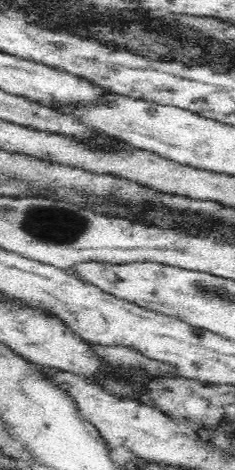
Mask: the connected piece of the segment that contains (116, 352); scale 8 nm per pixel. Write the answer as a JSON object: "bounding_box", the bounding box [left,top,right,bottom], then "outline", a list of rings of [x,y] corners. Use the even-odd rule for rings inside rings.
{"bounding_box":[90,343,188,406],"outline":[[[90,343],[90,353],[95,356],[95,361],[99,362],[98,371],[90,376],[90,382],[98,385],[98,388],[104,389],[106,393],[114,395],[124,400],[136,400],[140,401],[142,404],[150,404],[150,406],[155,406],[153,402],[153,397],[150,395],[152,392],[152,382],[158,380],[169,380],[170,377],[174,377],[174,380],[182,379],[186,380],[188,378],[181,374],[181,371],[177,369],[172,363],[162,363],[157,359],[150,359],[146,357],[146,354],[142,354],[140,350],[136,350],[133,346],[102,346],[101,344]]]}

